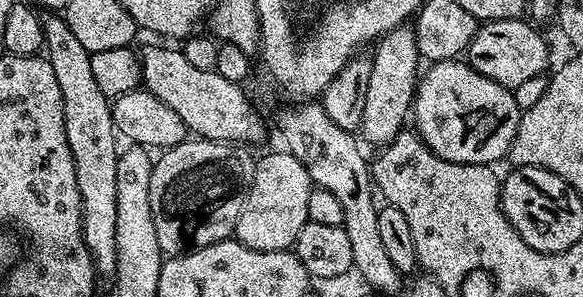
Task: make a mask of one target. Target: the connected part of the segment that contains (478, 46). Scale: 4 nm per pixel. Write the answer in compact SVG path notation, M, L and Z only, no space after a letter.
M525 19L484 22L471 39L467 50L467 64L479 71L479 75L510 91L515 90L527 79L542 76L546 72L544 69L549 65L549 45L545 42L544 35L532 27L537 28Z

